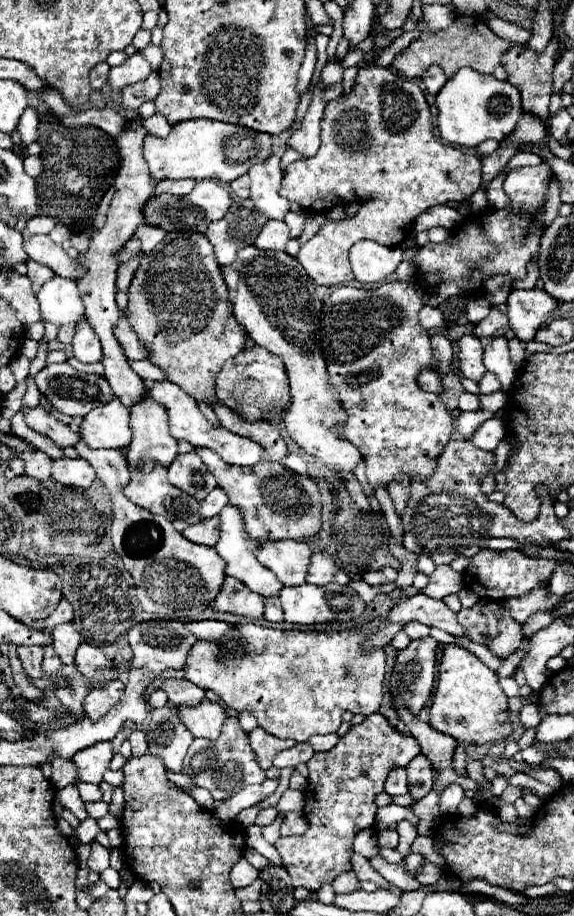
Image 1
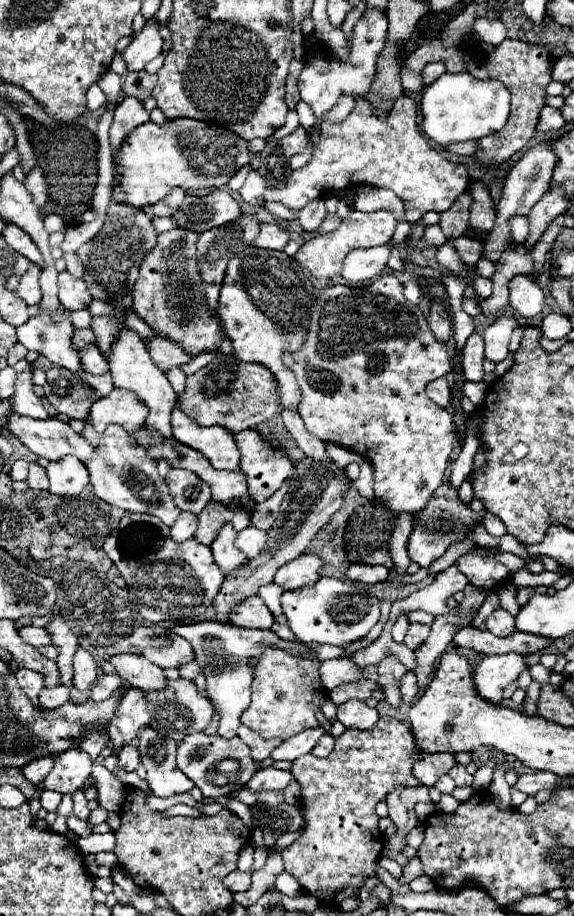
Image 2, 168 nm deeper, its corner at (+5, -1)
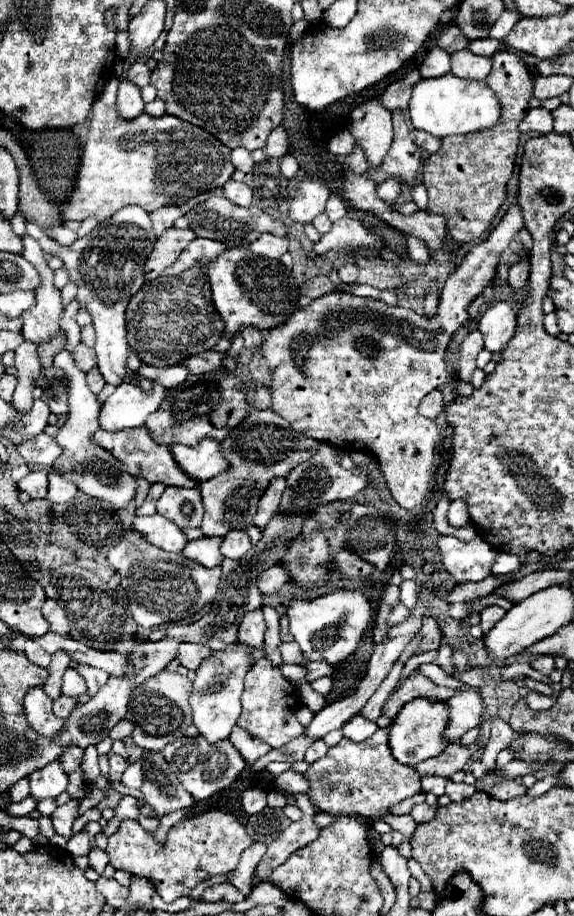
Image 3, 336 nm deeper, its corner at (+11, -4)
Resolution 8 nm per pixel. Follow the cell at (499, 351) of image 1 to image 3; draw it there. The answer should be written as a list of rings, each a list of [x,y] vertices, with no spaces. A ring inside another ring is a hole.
[[[508,303],[490,305],[478,321],[478,331],[484,335],[484,349],[490,353],[504,353],[516,329],[516,313]]]

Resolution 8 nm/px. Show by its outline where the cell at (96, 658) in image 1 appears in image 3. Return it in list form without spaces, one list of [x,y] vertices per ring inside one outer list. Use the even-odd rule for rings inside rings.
[[[66,669],[64,673],[64,683],[62,683],[62,693],[64,695],[70,695],[70,697],[80,697],[86,693],[86,683],[84,683],[84,677],[74,669]]]

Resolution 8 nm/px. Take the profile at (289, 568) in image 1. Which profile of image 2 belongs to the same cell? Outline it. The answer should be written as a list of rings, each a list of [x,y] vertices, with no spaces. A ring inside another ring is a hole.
[[[248,526],[242,532],[238,532],[234,544],[238,550],[242,550],[250,558],[250,556],[258,556],[264,542],[266,542],[266,532],[258,530],[254,526]]]

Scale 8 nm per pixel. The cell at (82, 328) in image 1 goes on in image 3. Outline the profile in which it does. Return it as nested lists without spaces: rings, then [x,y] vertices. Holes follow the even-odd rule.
[[[94,367],[92,371],[88,371],[88,385],[92,387],[94,393],[100,393],[100,389],[104,387],[104,377],[100,375],[98,367]]]

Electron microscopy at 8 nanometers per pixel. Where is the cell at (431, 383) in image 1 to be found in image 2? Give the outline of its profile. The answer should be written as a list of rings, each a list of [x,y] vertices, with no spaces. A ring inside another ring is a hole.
[[[438,378],[438,380],[430,382],[430,384],[428,384],[428,388],[426,388],[426,392],[428,392],[430,400],[432,400],[434,404],[442,406],[442,408],[450,402],[450,388],[448,388],[446,378]]]

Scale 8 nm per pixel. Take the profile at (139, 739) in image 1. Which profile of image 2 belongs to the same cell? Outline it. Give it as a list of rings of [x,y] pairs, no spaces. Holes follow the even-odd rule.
[[[124,746],[118,752],[118,762],[120,762],[120,768],[124,768],[126,772],[132,772],[140,764],[140,752],[134,746]]]

